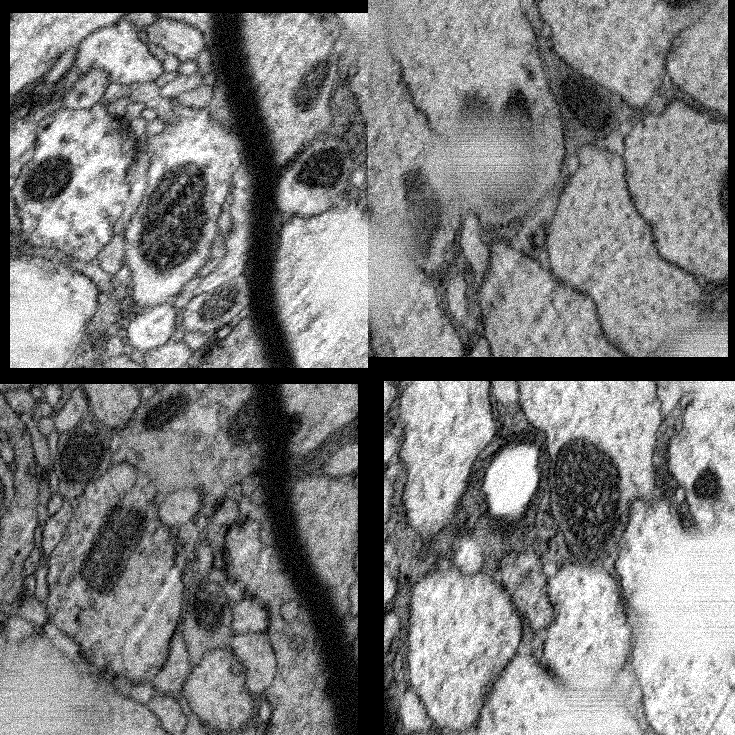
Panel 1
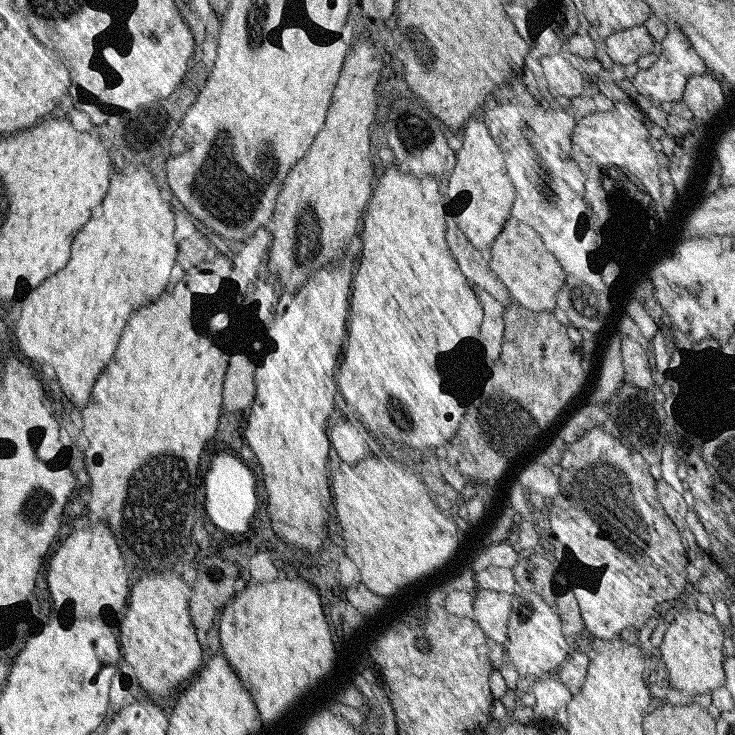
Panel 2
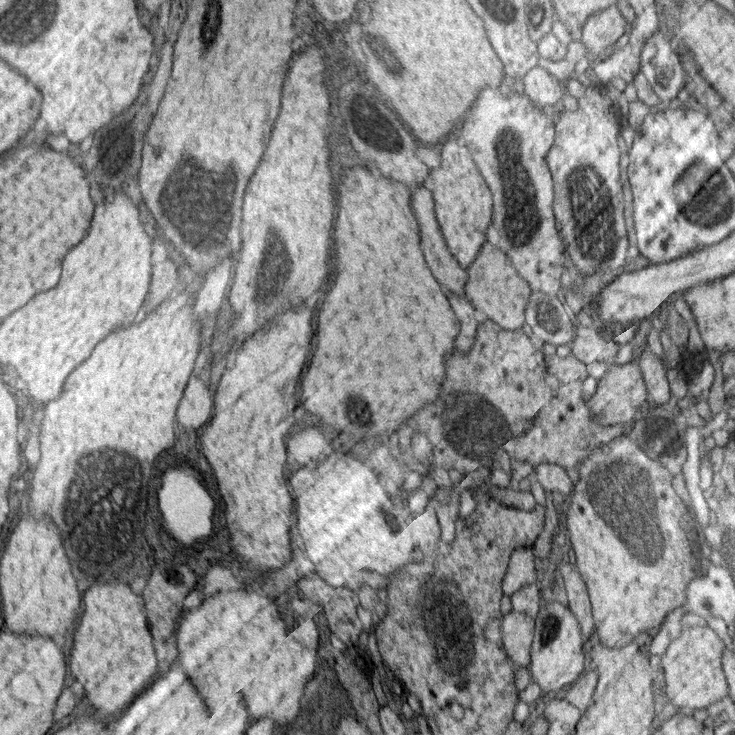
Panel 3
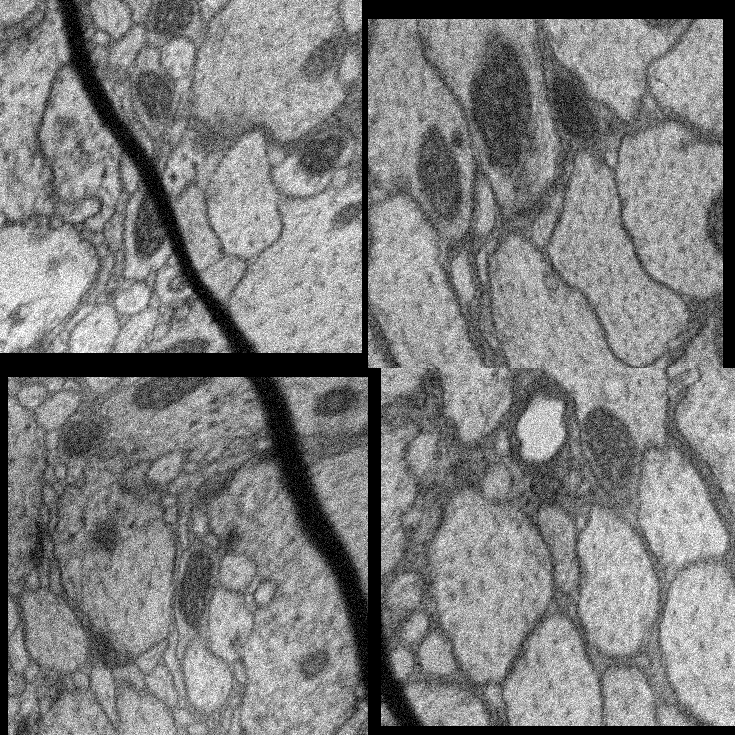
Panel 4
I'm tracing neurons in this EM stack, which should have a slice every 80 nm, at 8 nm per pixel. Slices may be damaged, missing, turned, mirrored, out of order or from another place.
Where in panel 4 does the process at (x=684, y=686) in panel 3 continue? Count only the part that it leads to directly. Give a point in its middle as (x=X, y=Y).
(x=55, y=640)

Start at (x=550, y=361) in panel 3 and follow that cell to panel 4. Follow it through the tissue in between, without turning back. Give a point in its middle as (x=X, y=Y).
(x=131, y=335)

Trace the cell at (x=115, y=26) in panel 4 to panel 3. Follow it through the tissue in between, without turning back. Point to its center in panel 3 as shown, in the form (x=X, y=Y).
(x=600, y=30)

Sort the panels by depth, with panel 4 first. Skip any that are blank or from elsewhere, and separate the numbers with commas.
4, 1, 2, 3

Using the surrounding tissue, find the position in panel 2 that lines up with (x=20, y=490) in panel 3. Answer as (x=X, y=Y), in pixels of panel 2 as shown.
(x=74, y=512)

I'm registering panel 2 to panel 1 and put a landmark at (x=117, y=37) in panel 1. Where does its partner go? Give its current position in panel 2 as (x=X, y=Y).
(x=675, y=55)

